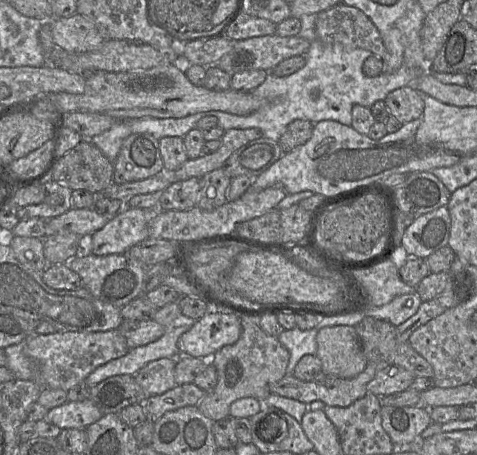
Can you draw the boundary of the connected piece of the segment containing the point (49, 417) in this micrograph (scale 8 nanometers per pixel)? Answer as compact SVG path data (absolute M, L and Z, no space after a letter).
M86 399L83 401L67 401L61 406L49 409L44 419L60 429L85 430L89 425L98 421L102 415L91 399Z

